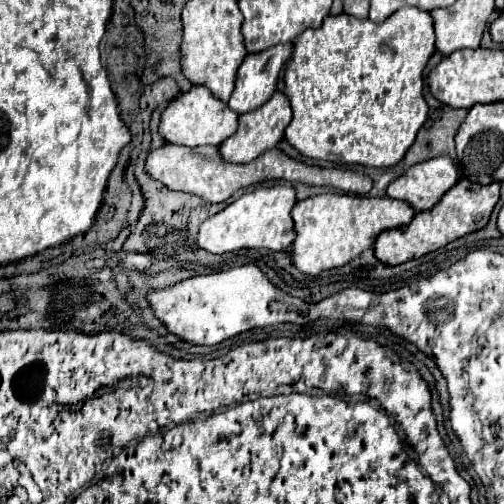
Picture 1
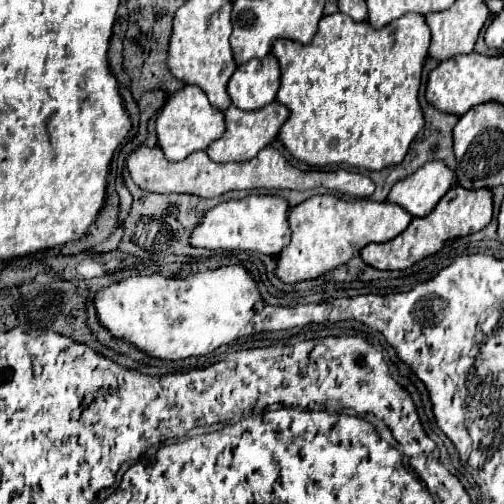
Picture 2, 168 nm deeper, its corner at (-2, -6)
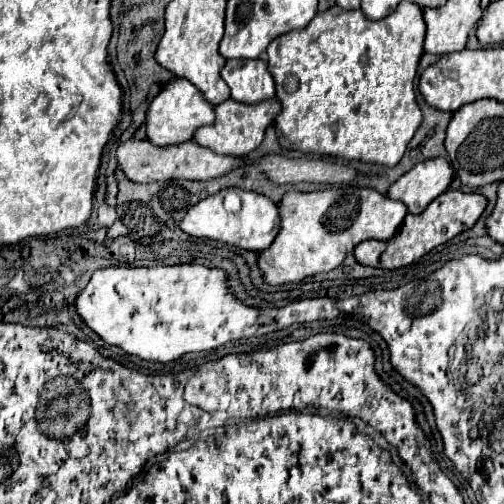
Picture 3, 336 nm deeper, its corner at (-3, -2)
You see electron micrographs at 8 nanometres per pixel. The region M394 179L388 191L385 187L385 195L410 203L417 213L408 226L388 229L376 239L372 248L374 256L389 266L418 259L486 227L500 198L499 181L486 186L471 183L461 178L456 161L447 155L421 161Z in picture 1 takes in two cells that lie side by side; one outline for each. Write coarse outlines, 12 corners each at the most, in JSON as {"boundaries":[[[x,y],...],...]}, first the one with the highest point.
{"boundaries":[[[447,155],[396,176],[385,195],[415,211],[438,204],[461,178]],[[460,178],[372,248],[385,265],[418,259],[486,227],[500,184]]]}

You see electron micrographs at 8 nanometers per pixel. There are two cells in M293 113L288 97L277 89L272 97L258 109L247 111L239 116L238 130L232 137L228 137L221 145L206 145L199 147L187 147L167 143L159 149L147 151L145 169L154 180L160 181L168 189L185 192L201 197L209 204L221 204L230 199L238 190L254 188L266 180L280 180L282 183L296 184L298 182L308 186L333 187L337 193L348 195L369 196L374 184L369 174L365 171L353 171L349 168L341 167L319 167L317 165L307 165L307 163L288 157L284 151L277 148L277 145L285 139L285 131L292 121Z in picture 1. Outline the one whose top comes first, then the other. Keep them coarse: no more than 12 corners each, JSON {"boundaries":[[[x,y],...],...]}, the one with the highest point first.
{"boundaries":[[[277,89],[239,116],[219,145],[222,159],[245,164],[285,139],[292,117]],[[167,143],[145,169],[168,189],[221,204],[266,180],[369,196],[365,171],[319,167],[279,148],[250,163],[219,146]]]}

